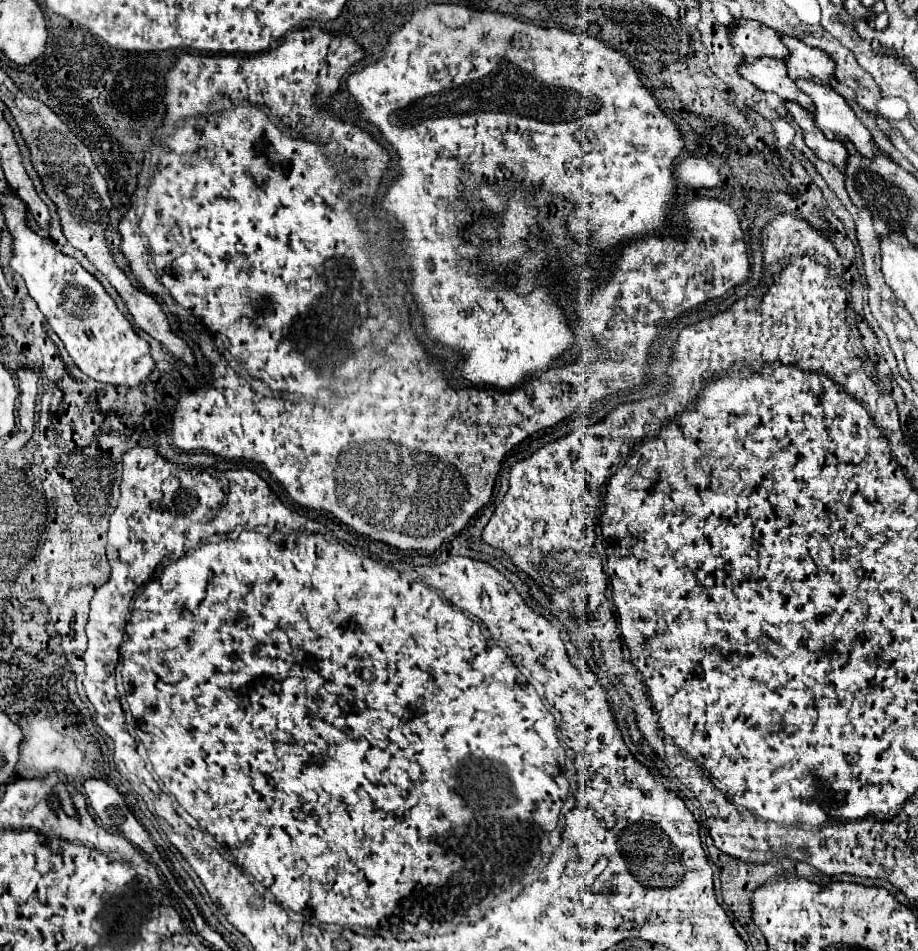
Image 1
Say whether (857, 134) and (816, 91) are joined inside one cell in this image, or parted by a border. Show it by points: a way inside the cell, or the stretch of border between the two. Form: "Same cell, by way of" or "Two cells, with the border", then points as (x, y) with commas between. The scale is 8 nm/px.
Same cell, by way of (828, 118)

